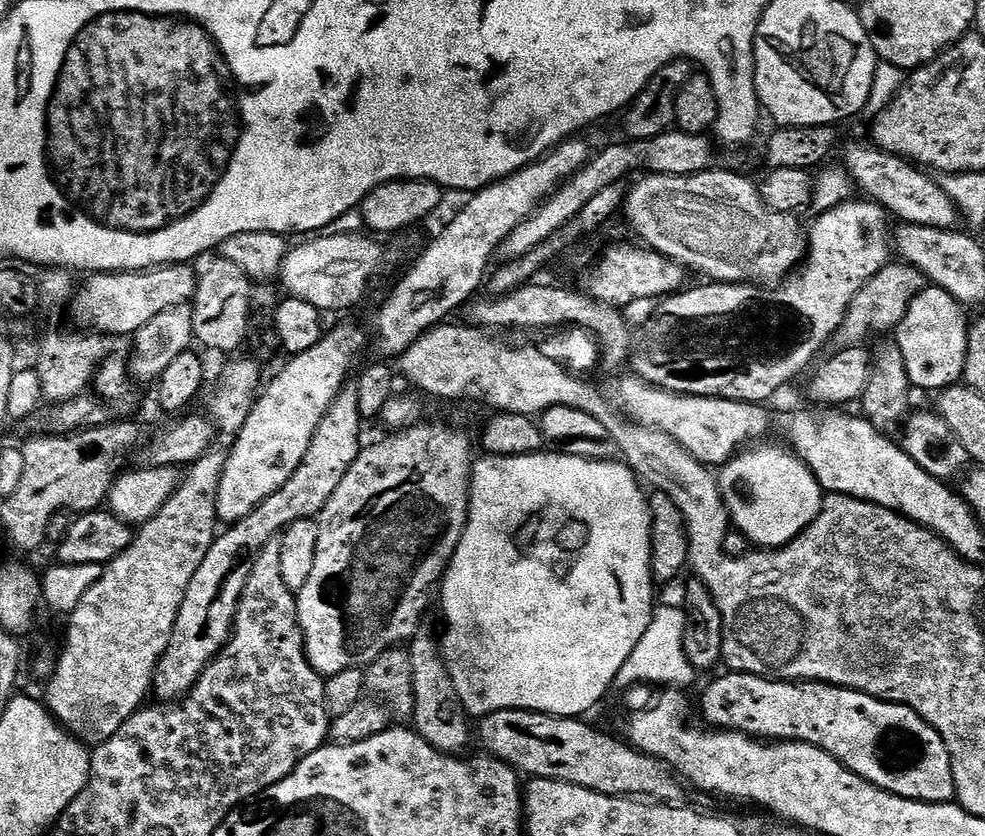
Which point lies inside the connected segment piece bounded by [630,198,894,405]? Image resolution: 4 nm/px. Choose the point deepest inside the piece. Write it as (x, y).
(725, 341)

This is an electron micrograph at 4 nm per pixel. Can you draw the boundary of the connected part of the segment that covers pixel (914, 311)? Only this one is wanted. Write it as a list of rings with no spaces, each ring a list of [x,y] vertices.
[[[926,286],[910,302],[907,314],[894,329],[896,348],[913,389],[925,388],[931,394],[959,385],[964,379],[965,352],[968,349],[968,331],[961,304],[946,290]]]

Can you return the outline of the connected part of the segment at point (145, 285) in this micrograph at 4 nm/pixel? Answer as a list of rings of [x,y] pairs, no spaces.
[[[191,263],[186,264],[161,264],[158,268],[145,268],[143,272],[106,272],[92,274],[87,277],[88,284],[81,283],[77,287],[75,296],[72,297],[70,313],[77,320],[79,327],[84,330],[95,330],[105,337],[128,336],[135,337],[146,322],[158,318],[162,310],[177,308],[188,304],[196,297],[197,269],[192,269]]]

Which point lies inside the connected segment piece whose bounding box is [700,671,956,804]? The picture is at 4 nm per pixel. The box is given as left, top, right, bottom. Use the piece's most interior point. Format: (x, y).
(890, 745)

